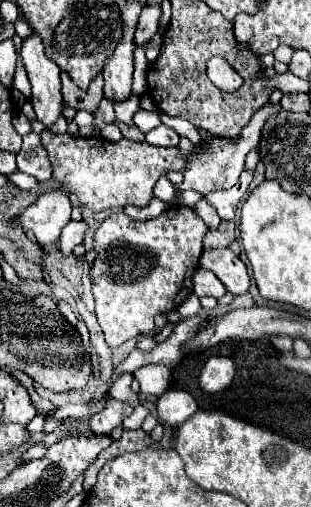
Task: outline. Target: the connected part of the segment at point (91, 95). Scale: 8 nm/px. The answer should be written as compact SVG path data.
M62 72L62 98L64 98L64 104L74 110L96 112L102 96L104 96L102 86L104 86L102 74L96 76L96 80L92 80L88 90L80 90L76 84L72 84L70 76L66 72Z

